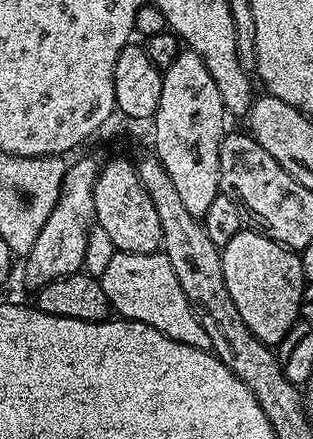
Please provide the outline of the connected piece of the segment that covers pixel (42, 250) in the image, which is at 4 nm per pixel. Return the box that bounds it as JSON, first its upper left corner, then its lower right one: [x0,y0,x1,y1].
[23,158,98,292]

